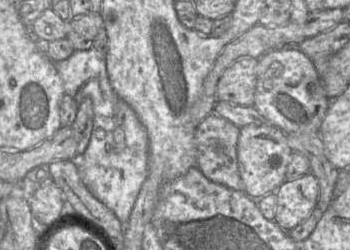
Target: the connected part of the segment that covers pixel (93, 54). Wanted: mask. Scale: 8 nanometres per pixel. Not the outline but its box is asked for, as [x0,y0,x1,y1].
[55,47,148,226]

